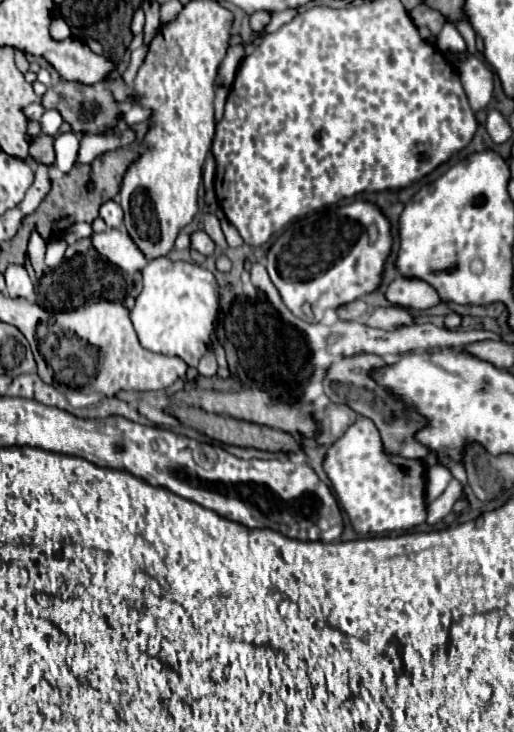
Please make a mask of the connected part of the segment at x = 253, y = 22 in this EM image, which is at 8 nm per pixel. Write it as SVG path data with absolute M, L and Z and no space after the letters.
M266 11L250 15L250 27L252 27L252 31L262 31L264 25L268 25L268 21L270 21L270 13L266 13Z

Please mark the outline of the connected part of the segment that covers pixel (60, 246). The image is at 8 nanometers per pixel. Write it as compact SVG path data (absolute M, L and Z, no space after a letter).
M59 239L55 243L49 242L47 244L45 263L49 268L56 268L64 260L64 253L67 246L68 244L64 239Z

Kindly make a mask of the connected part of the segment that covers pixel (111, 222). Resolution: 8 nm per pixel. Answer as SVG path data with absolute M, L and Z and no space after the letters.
M106 201L100 209L100 217L106 221L108 227L120 227L122 225L122 207L118 201Z

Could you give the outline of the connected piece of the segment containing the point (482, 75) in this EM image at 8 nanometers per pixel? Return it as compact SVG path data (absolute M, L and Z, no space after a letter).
M468 57L458 65L461 83L474 111L480 111L488 105L494 89L494 75L488 65L476 57Z

